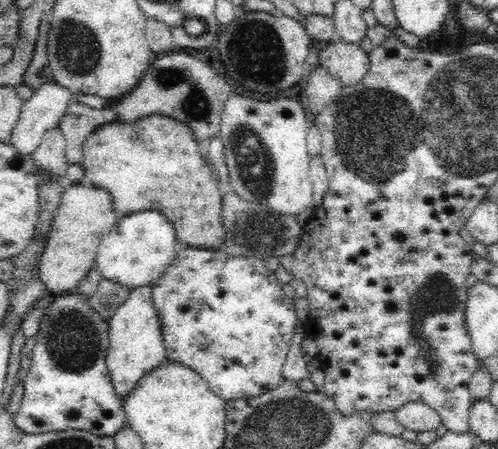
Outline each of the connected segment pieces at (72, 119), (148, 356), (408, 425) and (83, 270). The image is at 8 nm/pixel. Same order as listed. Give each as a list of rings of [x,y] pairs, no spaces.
[[[79,102],[70,104],[65,116],[57,125],[66,141],[68,162],[80,164],[85,138],[100,125],[112,123],[114,120],[117,120],[114,108],[103,107],[98,110]]]
[[[145,284],[131,288],[128,298],[113,314],[114,316],[107,320],[111,345],[107,357],[107,368],[118,397],[124,400],[132,392],[132,388],[136,388],[138,380],[144,373],[163,366],[168,360],[167,349],[163,342],[163,329],[158,311],[154,307],[151,285]]]
[[[422,401],[404,403],[394,409],[393,413],[406,429],[416,432],[436,431],[439,426],[442,426],[440,415],[430,405]]]
[[[66,183],[38,264],[38,277],[52,296],[76,290],[77,284],[95,265],[100,241],[116,226],[119,219],[110,191],[96,185]]]

